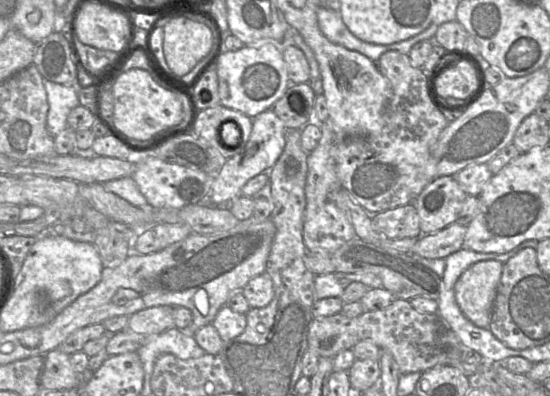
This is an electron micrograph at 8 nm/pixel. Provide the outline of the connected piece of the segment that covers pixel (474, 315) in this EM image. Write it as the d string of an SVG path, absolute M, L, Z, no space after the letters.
M485 260L466 269L455 284L455 297L463 314L477 327L487 329L503 263Z

